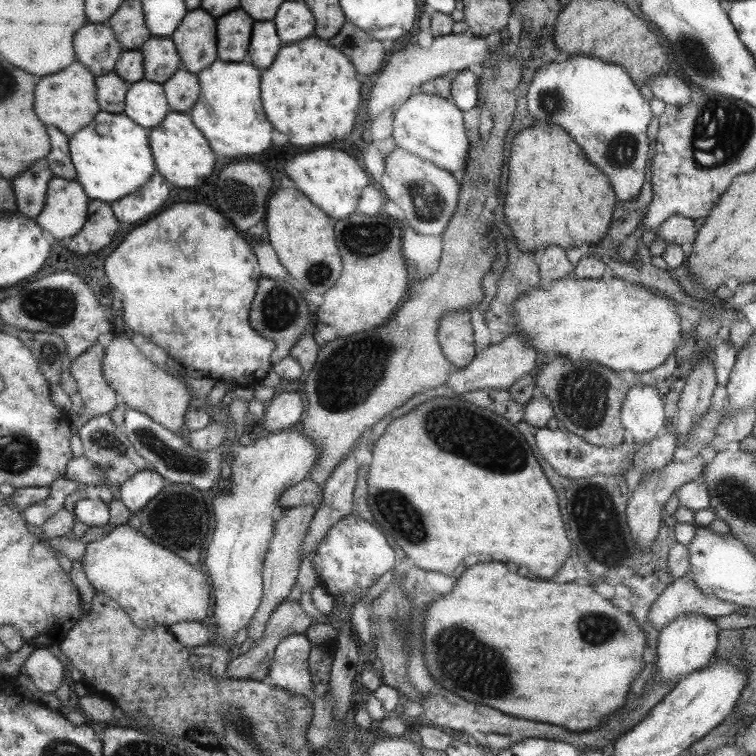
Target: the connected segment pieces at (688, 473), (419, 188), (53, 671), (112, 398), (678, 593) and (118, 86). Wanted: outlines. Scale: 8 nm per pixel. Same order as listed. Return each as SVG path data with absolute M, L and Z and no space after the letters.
M696 455L689 462L671 462L663 469L651 471L651 473L645 473L641 476L626 506L626 520L635 542L639 544L639 549L649 549L651 543L655 541L659 530L659 522L662 520L661 508L667 497L682 484L702 479L704 467L703 460L699 455Z
M396 146L385 156L382 174L375 179L375 184L383 196L403 212L405 226L420 235L437 236L442 234L458 209L459 181L456 174L444 171L431 161Z
M35 647L27 660L22 664L23 673L29 676L29 680L38 691L55 692L61 682L64 682L63 666L61 662L47 650L39 650Z
M95 344L74 358L68 366L83 402L81 412L71 415L75 433L91 418L107 415L117 404L117 394L102 375L103 358L103 348Z
M686 575L674 579L674 582L662 591L654 600L646 620L649 620L653 628L660 630L684 614L702 614L714 619L717 616L736 613L740 607L726 600L719 600L718 597L707 596L697 590L694 579Z
M114 72L94 77L94 81L99 108L110 113L122 113L128 84Z

